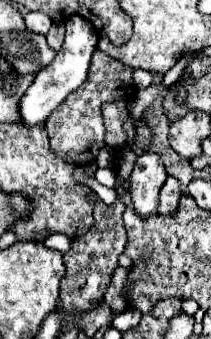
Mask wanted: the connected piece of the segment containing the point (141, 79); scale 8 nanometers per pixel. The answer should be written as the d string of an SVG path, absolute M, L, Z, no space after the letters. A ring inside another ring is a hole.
M134 70L133 73L133 84L137 90L142 90L147 88L153 81L153 76L151 72L145 70Z

